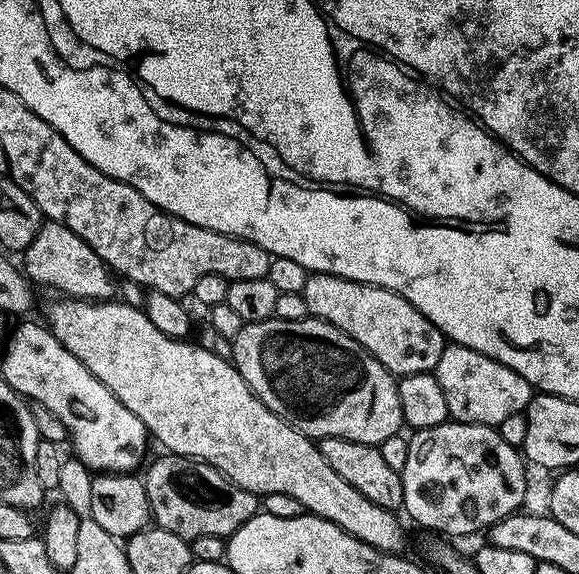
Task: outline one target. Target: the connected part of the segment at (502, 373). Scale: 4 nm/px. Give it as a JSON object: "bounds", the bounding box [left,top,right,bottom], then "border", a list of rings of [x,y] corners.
{"bounds":[435,345,534,427],"border":[[[445,345],[435,371],[442,396],[446,396],[449,419],[479,426],[499,427],[506,416],[523,414],[534,395],[534,388],[518,372],[498,360],[465,346]]]}

